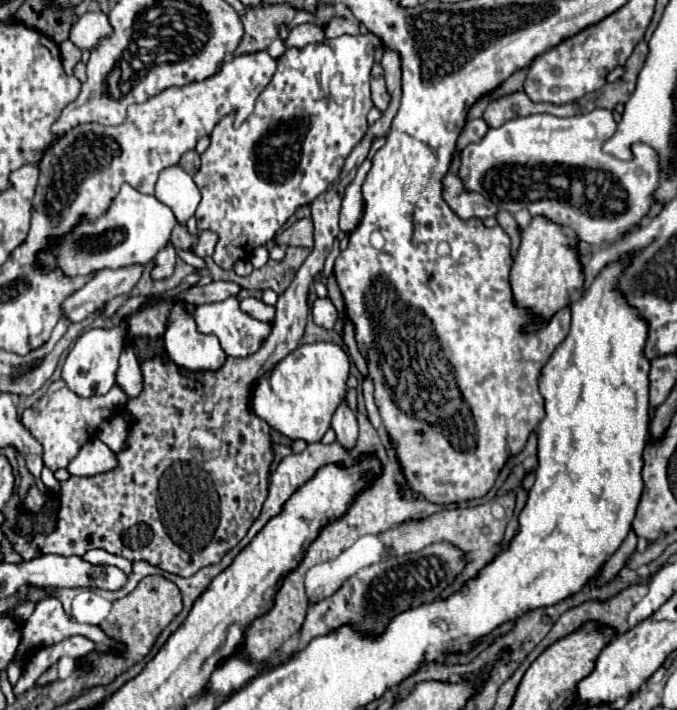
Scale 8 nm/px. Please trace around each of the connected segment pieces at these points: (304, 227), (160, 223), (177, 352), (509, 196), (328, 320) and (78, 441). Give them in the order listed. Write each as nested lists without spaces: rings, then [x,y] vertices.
[[[298,219],[290,227],[286,227],[282,233],[278,233],[274,237],[274,243],[284,245],[284,247],[294,245],[294,247],[308,247],[310,249],[314,245],[312,233],[314,233],[312,219]]]
[[[124,183],[104,215],[100,215],[96,221],[82,219],[64,237],[54,239],[50,249],[44,249],[36,255],[34,267],[42,273],[62,269],[62,273],[66,273],[68,277],[78,277],[96,273],[100,269],[118,269],[136,263],[148,263],[162,247],[170,243],[174,225],[176,217],[170,207],[160,203],[154,195],[144,195]]]
[[[182,299],[174,301],[162,337],[170,359],[190,371],[214,369],[226,359],[226,353],[214,335],[198,335],[198,331],[194,331],[194,323],[190,323],[190,313],[186,311],[186,301]]]
[[[598,109],[586,115],[554,117],[554,115],[528,115],[504,123],[498,129],[488,129],[480,143],[472,143],[462,149],[460,179],[468,191],[476,191],[498,209],[516,213],[526,207],[532,215],[542,215],[558,225],[572,227],[578,237],[590,245],[612,243],[624,235],[624,231],[636,225],[652,207],[650,195],[658,187],[658,155],[652,147],[638,143],[632,147],[634,159],[620,161],[614,155],[602,153],[602,145],[616,131],[612,111]]]
[[[316,297],[314,305],[312,305],[312,317],[314,317],[316,325],[320,325],[327,330],[333,330],[336,319],[338,319],[338,311],[328,297],[324,297],[324,299]]]
[[[54,381],[46,395],[34,405],[28,407],[22,413],[22,425],[32,433],[34,439],[38,439],[38,443],[44,449],[44,465],[50,467],[52,471],[66,467],[80,451],[80,447],[92,439],[92,435],[96,433],[98,425],[112,417],[118,415],[124,405],[128,401],[128,395],[124,393],[124,389],[120,385],[114,385],[106,395],[94,395],[94,397],[80,397],[74,391],[70,391],[66,387],[66,383],[62,381]]]

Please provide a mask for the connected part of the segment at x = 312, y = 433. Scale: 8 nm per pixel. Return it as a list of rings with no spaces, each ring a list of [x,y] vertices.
[[[336,343],[300,345],[286,355],[268,375],[268,371],[254,383],[250,395],[250,409],[264,419],[272,429],[288,439],[304,439],[306,443],[320,441],[330,429],[334,407],[346,395],[346,379],[350,375],[348,355]]]

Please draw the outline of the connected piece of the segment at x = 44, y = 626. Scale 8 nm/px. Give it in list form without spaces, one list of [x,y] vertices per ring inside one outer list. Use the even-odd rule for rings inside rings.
[[[46,597],[46,599],[40,599],[36,603],[36,609],[34,613],[24,621],[22,625],[22,637],[20,637],[20,645],[18,645],[18,651],[16,651],[16,657],[10,661],[8,665],[8,679],[12,685],[16,685],[20,673],[22,673],[22,667],[24,663],[28,661],[28,653],[36,653],[40,647],[52,647],[56,643],[60,643],[62,639],[68,639],[72,635],[84,635],[88,637],[90,641],[94,641],[98,647],[118,647],[122,649],[122,643],[114,643],[114,639],[106,639],[106,635],[102,635],[102,629],[96,627],[96,625],[80,625],[80,623],[72,623],[68,619],[68,615],[64,613],[62,609],[62,603],[56,599],[56,597]]]

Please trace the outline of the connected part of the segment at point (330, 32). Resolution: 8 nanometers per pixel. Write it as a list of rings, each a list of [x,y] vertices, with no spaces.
[[[334,17],[328,25],[326,25],[326,37],[338,37],[338,35],[356,35],[358,33],[358,25],[352,23],[350,19],[344,17]]]

